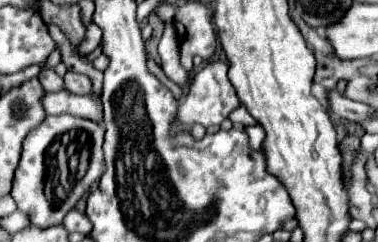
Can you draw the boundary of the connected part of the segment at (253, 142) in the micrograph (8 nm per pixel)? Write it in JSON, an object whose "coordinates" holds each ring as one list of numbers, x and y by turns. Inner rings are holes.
{"coordinates":[[258,125,254,127,244,127,246,135,248,135,248,145,254,150,261,150,262,148,262,139,264,139,264,133]]}

